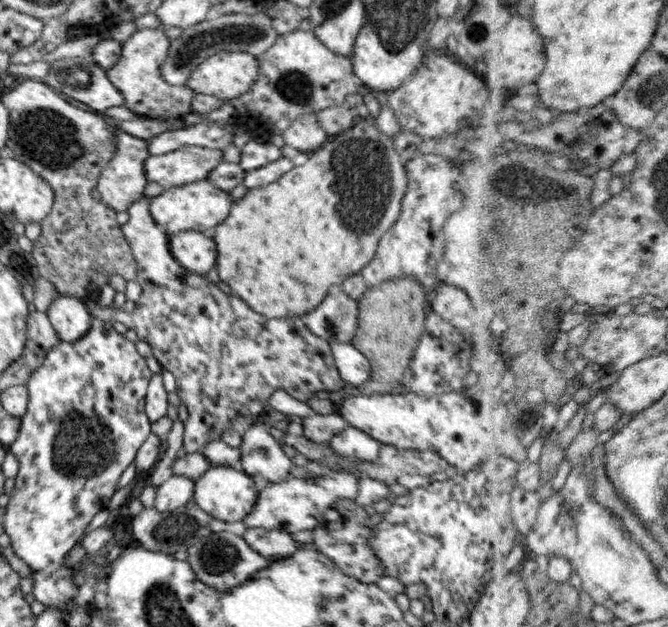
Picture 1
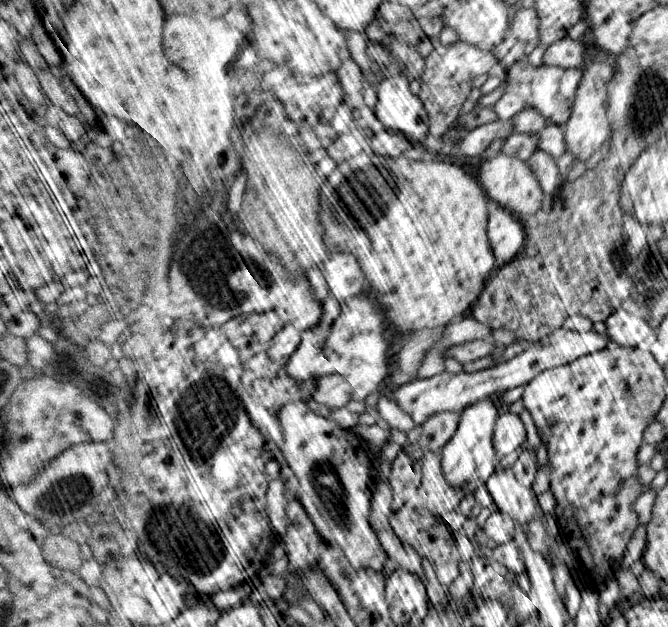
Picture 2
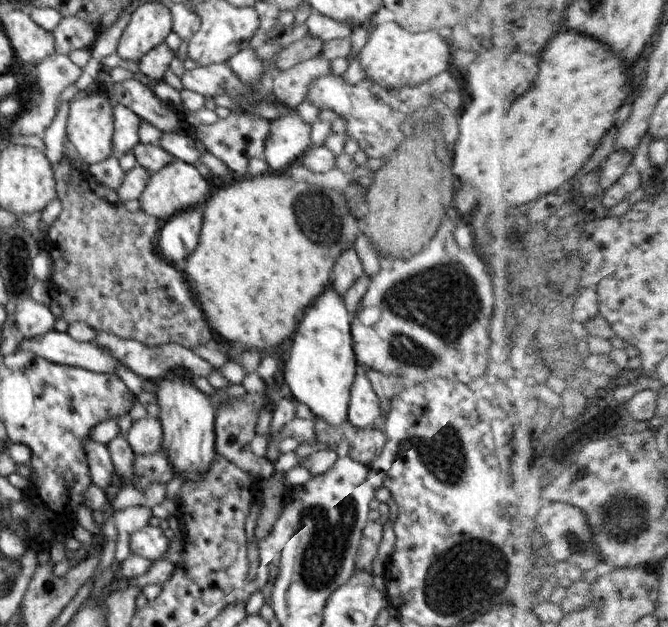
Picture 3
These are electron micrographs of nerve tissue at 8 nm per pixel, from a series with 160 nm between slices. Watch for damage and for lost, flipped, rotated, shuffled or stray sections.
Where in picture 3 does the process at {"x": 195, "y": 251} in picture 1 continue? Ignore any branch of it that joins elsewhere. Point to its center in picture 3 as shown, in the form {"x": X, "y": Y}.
{"x": 178, "y": 239}

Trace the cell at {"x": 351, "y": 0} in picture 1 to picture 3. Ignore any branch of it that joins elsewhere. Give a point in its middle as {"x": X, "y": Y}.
{"x": 289, "y": 138}

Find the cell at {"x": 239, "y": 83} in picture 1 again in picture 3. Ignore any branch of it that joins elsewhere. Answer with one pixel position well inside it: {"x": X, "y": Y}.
{"x": 225, "y": 31}

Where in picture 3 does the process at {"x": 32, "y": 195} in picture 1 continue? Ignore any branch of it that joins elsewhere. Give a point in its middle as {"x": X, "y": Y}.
{"x": 25, "y": 183}

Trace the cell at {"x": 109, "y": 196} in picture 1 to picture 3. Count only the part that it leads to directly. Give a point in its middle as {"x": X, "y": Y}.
{"x": 91, "y": 125}

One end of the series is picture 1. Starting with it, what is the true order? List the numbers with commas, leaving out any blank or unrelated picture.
1, 2, 3

